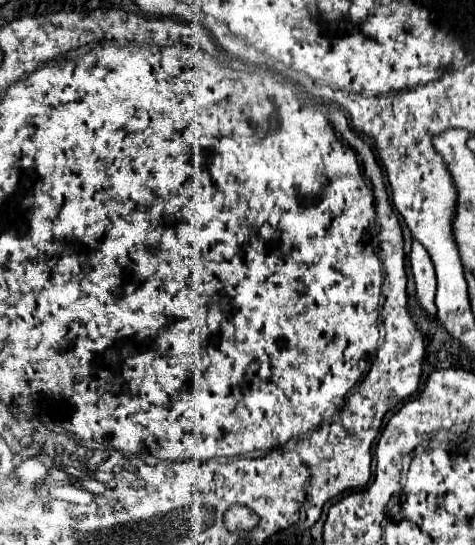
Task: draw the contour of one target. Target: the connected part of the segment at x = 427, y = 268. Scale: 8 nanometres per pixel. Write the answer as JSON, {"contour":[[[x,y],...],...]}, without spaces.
{"contour":[[[413,241],[409,261],[411,261],[411,273],[415,277],[417,301],[429,317],[435,317],[435,269],[421,243]]]}

